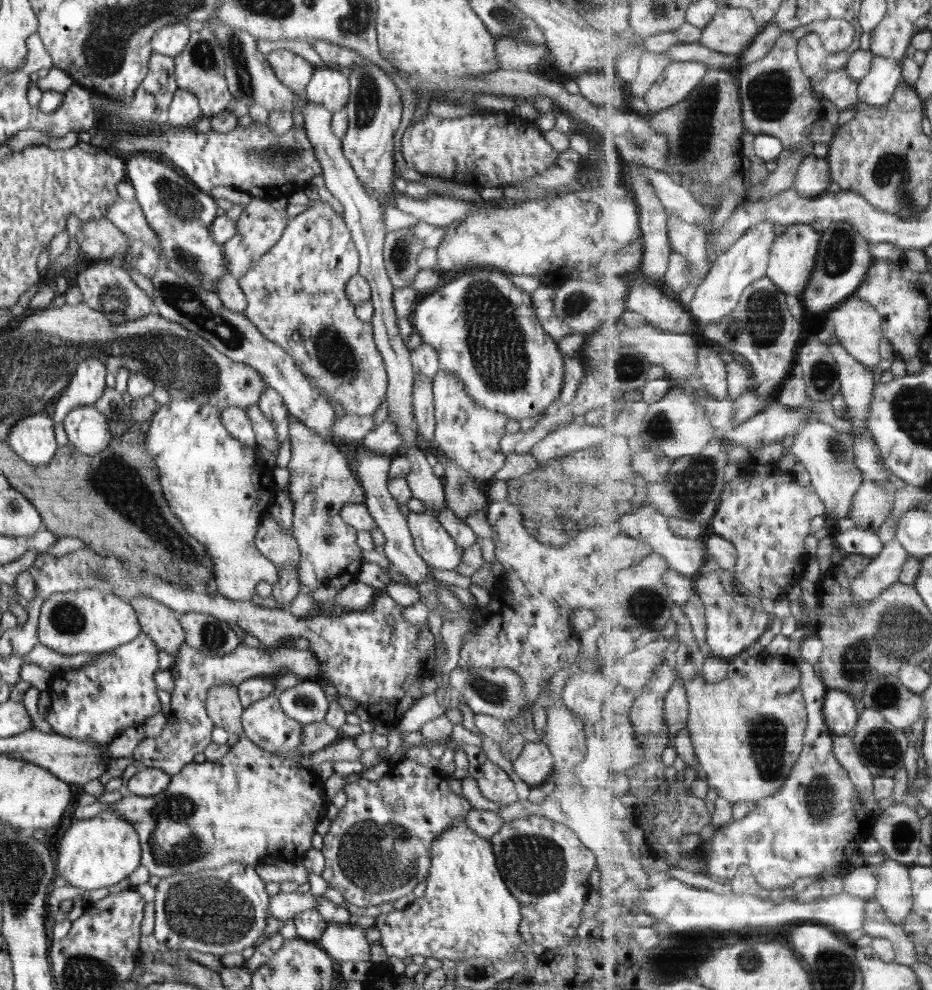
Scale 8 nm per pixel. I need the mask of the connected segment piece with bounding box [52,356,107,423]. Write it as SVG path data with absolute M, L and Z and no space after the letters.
M86 356L77 366L66 388L57 397L52 419L62 423L67 412L78 405L94 405L106 388L107 368L102 362Z

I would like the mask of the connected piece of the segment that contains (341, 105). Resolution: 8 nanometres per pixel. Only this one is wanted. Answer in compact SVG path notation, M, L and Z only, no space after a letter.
M316 68L306 86L306 100L323 105L332 114L347 110L346 105L350 101L349 78L336 69Z

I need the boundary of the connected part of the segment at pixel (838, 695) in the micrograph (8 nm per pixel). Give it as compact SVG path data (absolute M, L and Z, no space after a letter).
M830 689L825 713L834 732L840 735L855 733L862 718L853 696L840 689Z

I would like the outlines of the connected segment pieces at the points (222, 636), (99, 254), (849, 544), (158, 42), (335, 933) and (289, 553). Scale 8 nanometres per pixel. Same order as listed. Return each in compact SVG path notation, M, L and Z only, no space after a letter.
M188 612L179 615L179 620L185 643L206 656L220 657L242 644L231 626L215 617Z
M105 217L81 222L76 238L79 250L92 258L120 261L129 249L128 236Z
M853 525L841 529L841 532L835 536L834 540L848 553L865 554L870 559L880 556L887 545L887 543L882 542L878 531Z
M187 23L166 25L159 28L150 41L151 51L156 54L175 57L184 50L190 40L191 31Z
M327 923L319 946L336 962L367 961L370 958L370 946L365 931L352 924Z
M272 514L264 515L255 536L256 549L277 568L299 564L300 552L293 528L284 532Z

